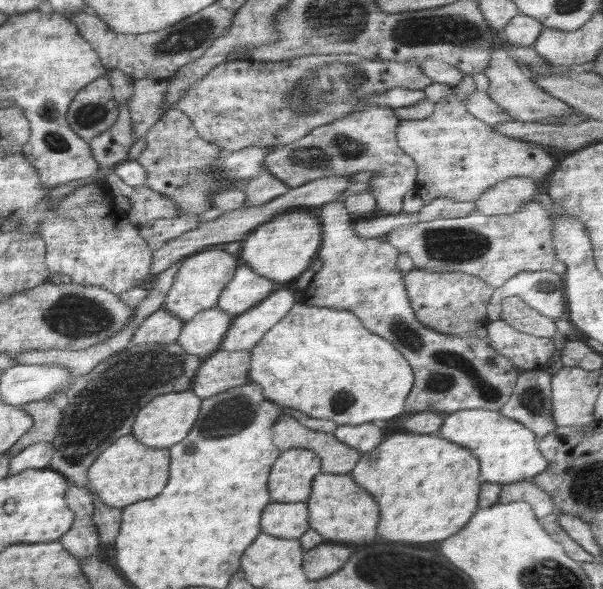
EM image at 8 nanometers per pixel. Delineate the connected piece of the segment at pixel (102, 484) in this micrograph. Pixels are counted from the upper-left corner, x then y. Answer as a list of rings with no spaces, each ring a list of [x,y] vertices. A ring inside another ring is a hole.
[[[134,434],[122,437],[114,449],[102,452],[102,461],[94,465],[94,489],[90,493],[94,499],[110,507],[125,508],[140,501],[161,495],[169,480],[170,452],[168,448],[153,448],[142,444]]]

